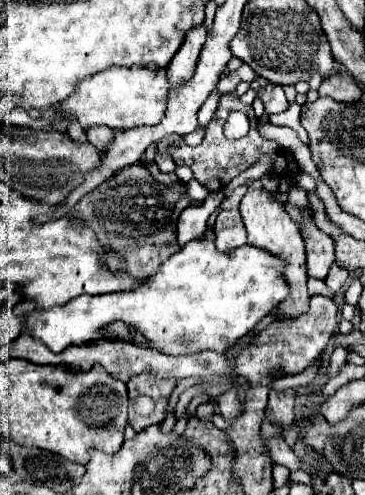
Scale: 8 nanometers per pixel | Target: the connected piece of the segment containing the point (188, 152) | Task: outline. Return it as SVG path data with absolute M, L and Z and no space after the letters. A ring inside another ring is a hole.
M222 94L222 96L220 96L220 108L216 110L214 118L212 118L210 124L206 126L206 136L204 136L204 140L202 140L200 146L192 148L192 146L188 146L180 136L168 136L168 138L166 138L166 144L162 142L160 148L162 148L162 146L168 148L168 154L172 156L172 160L174 160L176 164L188 166L188 168L194 172L194 178L196 178L200 184L204 184L210 192L222 190L234 176L238 176L242 170L246 170L250 164L254 164L262 154L274 154L274 168L272 168L272 174L274 174L274 176L290 180L290 178L298 172L296 160L294 160L286 150L282 150L280 144L276 144L274 140L266 140L266 138L260 136L260 132L258 132L258 118L254 116L252 106L244 106L244 104L238 100L236 94ZM232 110L242 110L242 112L248 114L248 118L250 118L250 132L248 132L244 138L240 138L240 140L228 140L228 138L224 136L224 132L222 132L222 130L224 130L224 122L226 122L226 118L228 118L228 114L230 114ZM172 144L176 144L174 150L170 150Z

